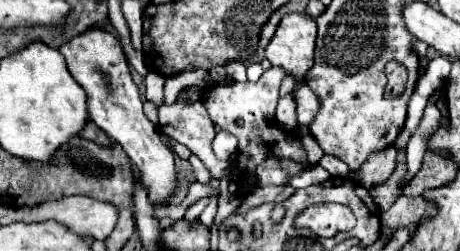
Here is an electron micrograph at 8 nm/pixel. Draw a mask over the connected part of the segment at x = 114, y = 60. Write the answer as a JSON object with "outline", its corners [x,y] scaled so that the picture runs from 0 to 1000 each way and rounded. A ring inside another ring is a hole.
{"outline":[[[204,116],[152,155],[126,203],[139,219],[152,299],[191,378],[196,482],[204,482],[278,618],[304,729],[322,761],[322,793],[335,817],[365,817],[370,785],[387,761],[378,610],[352,570],[343,506],[330,498],[309,442],[300,347],[287,331],[283,267],[265,187],[222,187],[222,124]],[[226,299],[239,307],[239,339],[226,323]]]}

